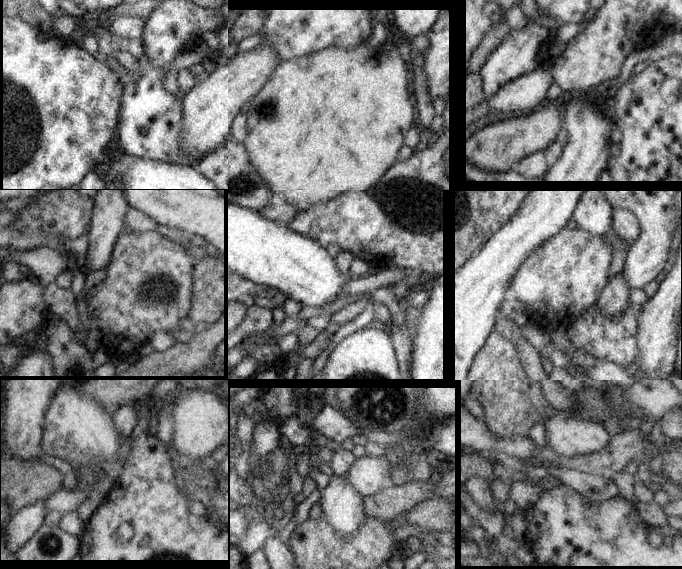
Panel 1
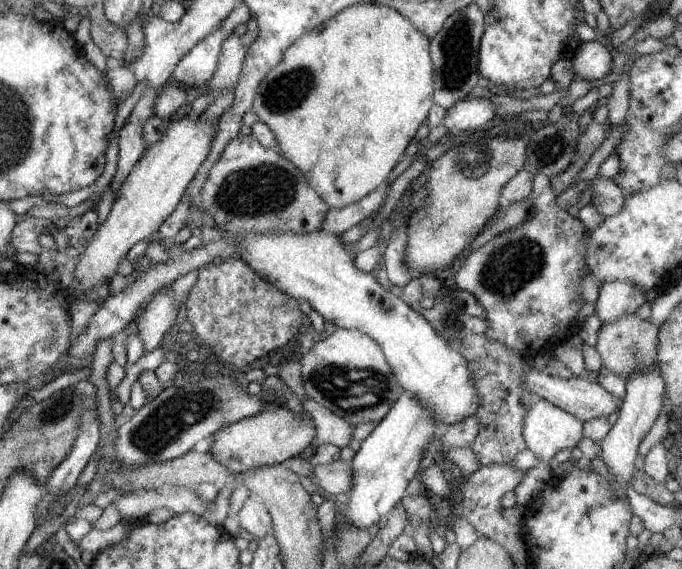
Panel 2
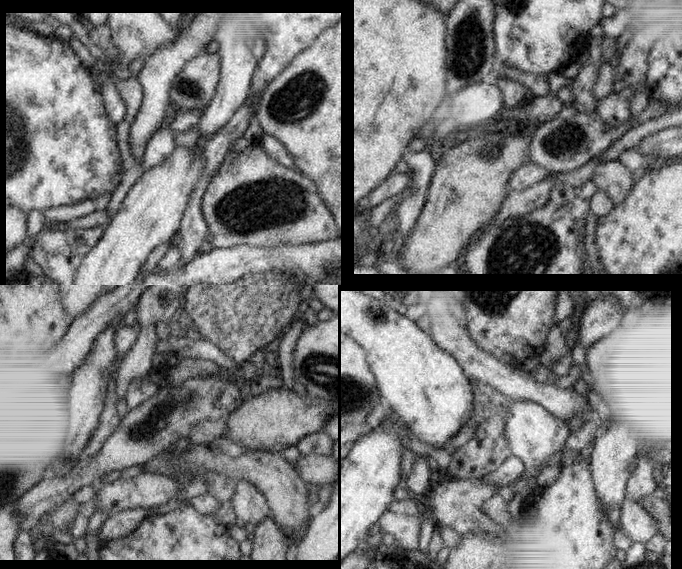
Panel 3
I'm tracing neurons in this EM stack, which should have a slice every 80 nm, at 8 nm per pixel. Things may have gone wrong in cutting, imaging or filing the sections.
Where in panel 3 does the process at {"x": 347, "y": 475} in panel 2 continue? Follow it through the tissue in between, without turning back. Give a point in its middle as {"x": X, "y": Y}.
{"x": 321, "y": 471}

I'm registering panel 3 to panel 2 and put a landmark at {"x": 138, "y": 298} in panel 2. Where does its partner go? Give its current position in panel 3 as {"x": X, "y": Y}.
{"x": 135, "y": 289}

